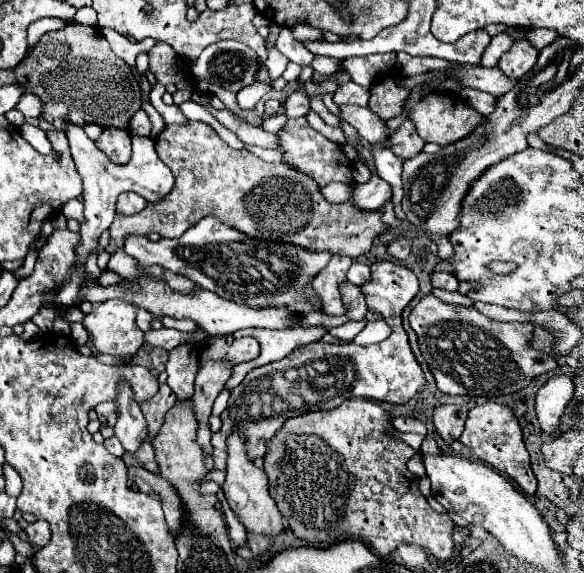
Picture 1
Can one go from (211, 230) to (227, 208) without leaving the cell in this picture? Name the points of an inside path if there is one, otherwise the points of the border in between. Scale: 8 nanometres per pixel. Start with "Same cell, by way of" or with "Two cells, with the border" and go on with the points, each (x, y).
Two cells, with the border (173, 239), (182, 237), (190, 228), (193, 228), (193, 225), (196, 225), (205, 217), (216, 217), (216, 220), (221, 221), (221, 223), (254, 239)

